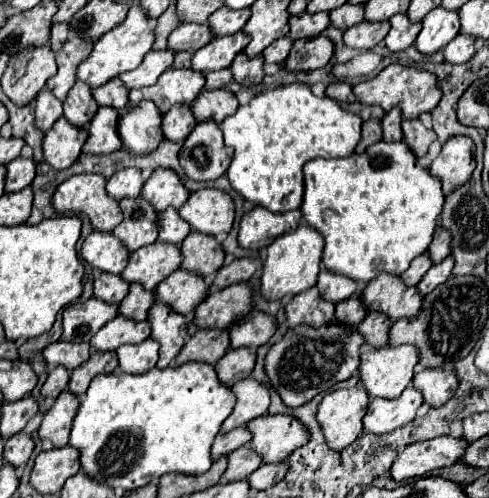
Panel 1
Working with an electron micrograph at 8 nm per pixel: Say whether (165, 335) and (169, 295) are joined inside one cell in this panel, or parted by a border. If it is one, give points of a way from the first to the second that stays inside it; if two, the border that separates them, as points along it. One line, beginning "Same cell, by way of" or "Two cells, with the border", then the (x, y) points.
Two cells, with the border (156, 301), (161, 302), (161, 304), (165, 304), (165, 306), (172, 308), (175, 312), (178, 312), (179, 314), (189, 316)

